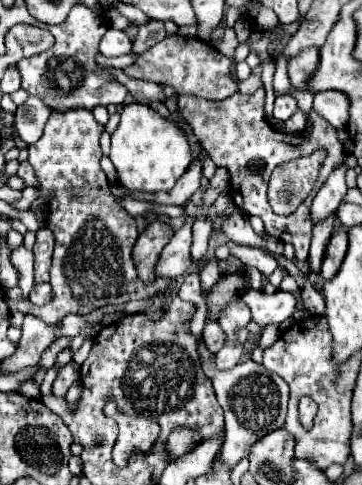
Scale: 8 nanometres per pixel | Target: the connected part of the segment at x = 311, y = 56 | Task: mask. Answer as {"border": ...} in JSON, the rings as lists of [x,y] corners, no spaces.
{"border":[[[310,47],[288,63],[288,75],[290,75],[290,81],[294,87],[300,89],[302,83],[306,83],[306,79],[310,79],[310,75],[314,75],[314,67],[318,67],[318,55],[320,55],[320,51]]]}

